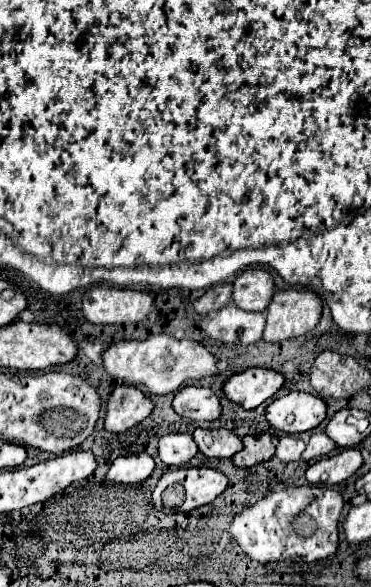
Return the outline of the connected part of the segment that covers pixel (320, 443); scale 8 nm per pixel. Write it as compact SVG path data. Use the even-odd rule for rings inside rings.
M324 432L312 434L310 440L308 440L308 446L306 446L304 454L302 454L302 458L304 458L304 460L314 460L314 458L320 458L320 456L330 454L334 448L336 448L334 440L328 438Z

